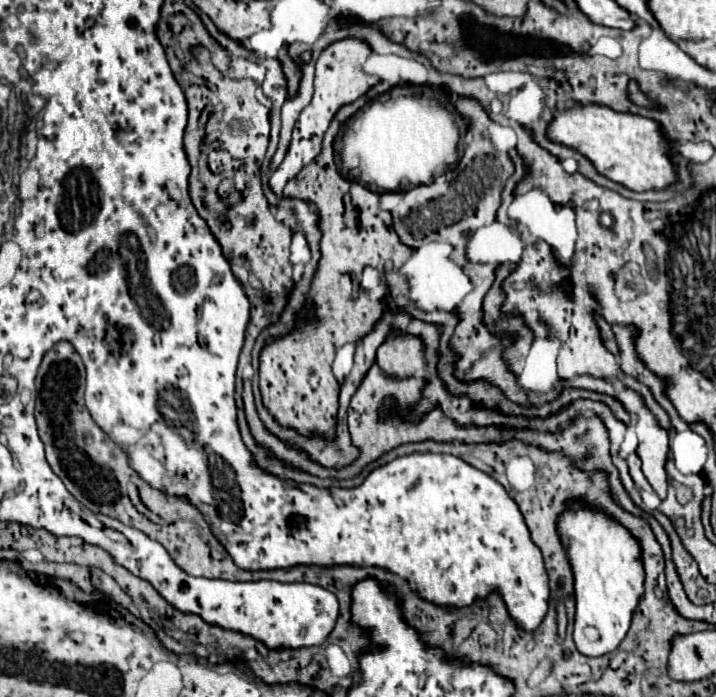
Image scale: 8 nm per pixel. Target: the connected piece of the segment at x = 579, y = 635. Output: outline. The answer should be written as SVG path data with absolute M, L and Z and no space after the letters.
M577 499L563 517L559 517L559 535L571 537L565 549L575 573L575 647L583 655L607 655L623 641L631 625L631 613L635 611L635 605L639 605L643 593L639 543L623 525L611 521L605 513L585 509Z

